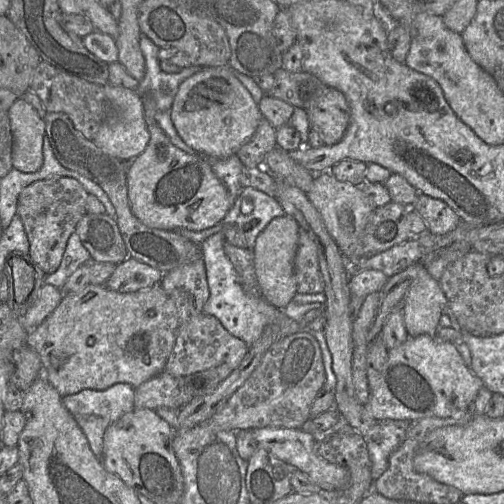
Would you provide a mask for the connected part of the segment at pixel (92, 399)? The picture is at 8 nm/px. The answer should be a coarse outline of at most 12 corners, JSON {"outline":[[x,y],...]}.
{"outline":[[134,388],[84,389],[62,402],[101,458],[107,427],[134,409]]}

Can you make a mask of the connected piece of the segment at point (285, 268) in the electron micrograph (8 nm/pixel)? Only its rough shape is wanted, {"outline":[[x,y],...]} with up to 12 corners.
{"outline":[[275,217],[253,247],[259,293],[283,309],[297,293],[300,226]]}

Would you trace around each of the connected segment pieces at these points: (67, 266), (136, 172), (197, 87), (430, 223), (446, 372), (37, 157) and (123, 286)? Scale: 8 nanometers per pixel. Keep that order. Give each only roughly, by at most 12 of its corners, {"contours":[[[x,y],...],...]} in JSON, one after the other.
{"contours":[[[77,233],[71,234],[58,269],[44,282],[59,289],[91,260]],[[141,97],[150,140],[127,172],[149,228],[201,231],[237,196],[171,142]],[[228,65],[178,88],[170,112],[189,147],[236,155],[263,118]],[[420,192],[410,208],[436,236],[461,223],[447,203]],[[454,342],[388,350],[378,421],[460,417],[483,386]],[[23,97],[8,114],[13,168],[43,165],[44,119]],[[126,258],[105,286],[132,293],[160,282],[163,272]]]}

